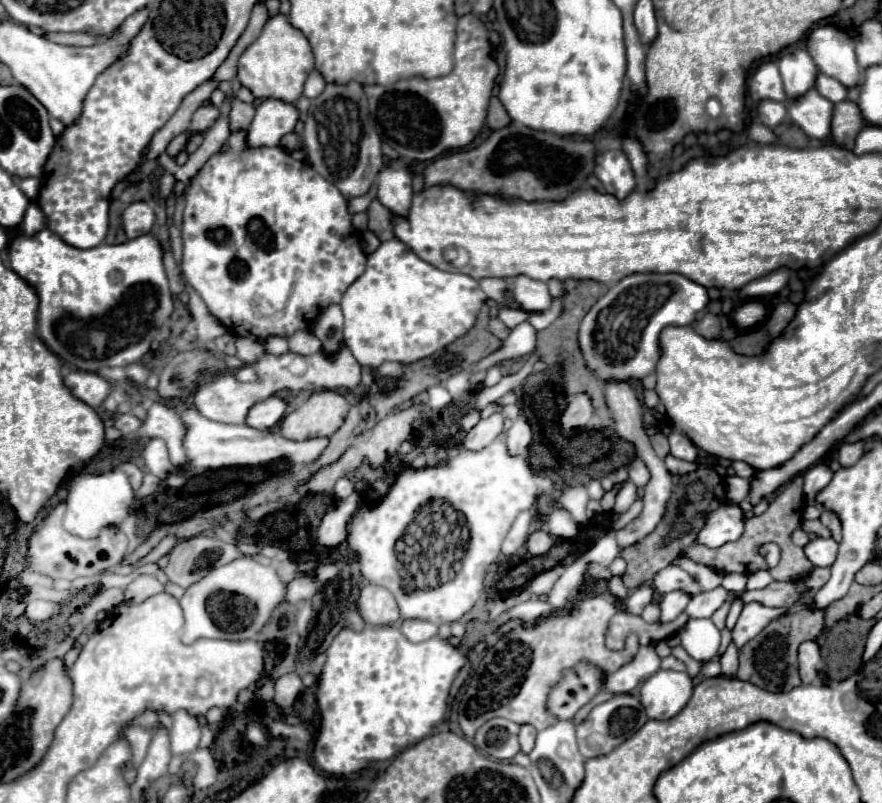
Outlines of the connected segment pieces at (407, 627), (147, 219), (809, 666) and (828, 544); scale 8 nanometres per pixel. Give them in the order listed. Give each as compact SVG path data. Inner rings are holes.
M404 620L400 624L400 632L410 640L410 642L424 642L432 636L436 636L438 626L432 622L420 622L420 620Z
M132 202L122 214L122 224L128 238L138 238L154 226L154 212L146 202Z
M806 640L798 648L798 660L800 660L800 678L802 684L810 684L818 676L818 668L822 664L820 648L816 642Z
M814 538L804 546L804 554L806 558L814 564L814 566L832 566L838 554L838 544L832 538Z

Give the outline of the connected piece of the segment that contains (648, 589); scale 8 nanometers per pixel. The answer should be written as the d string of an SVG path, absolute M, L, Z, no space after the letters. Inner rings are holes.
M640 586L626 598L626 610L630 614L642 614L642 610L654 600L656 590L652 586Z

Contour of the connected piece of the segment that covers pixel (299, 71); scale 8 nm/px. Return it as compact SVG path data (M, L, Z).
M276 14L266 22L258 40L240 56L238 80L254 94L254 98L276 98L286 104L294 104L302 96L304 82L312 70L314 54L310 42L288 22L286 16Z

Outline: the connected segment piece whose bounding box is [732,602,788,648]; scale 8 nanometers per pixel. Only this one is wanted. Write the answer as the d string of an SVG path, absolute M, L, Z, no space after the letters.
M750 602L744 606L734 630L732 630L732 640L740 648L748 640L752 640L756 634L760 634L772 620L784 616L788 608L770 608L760 602Z

